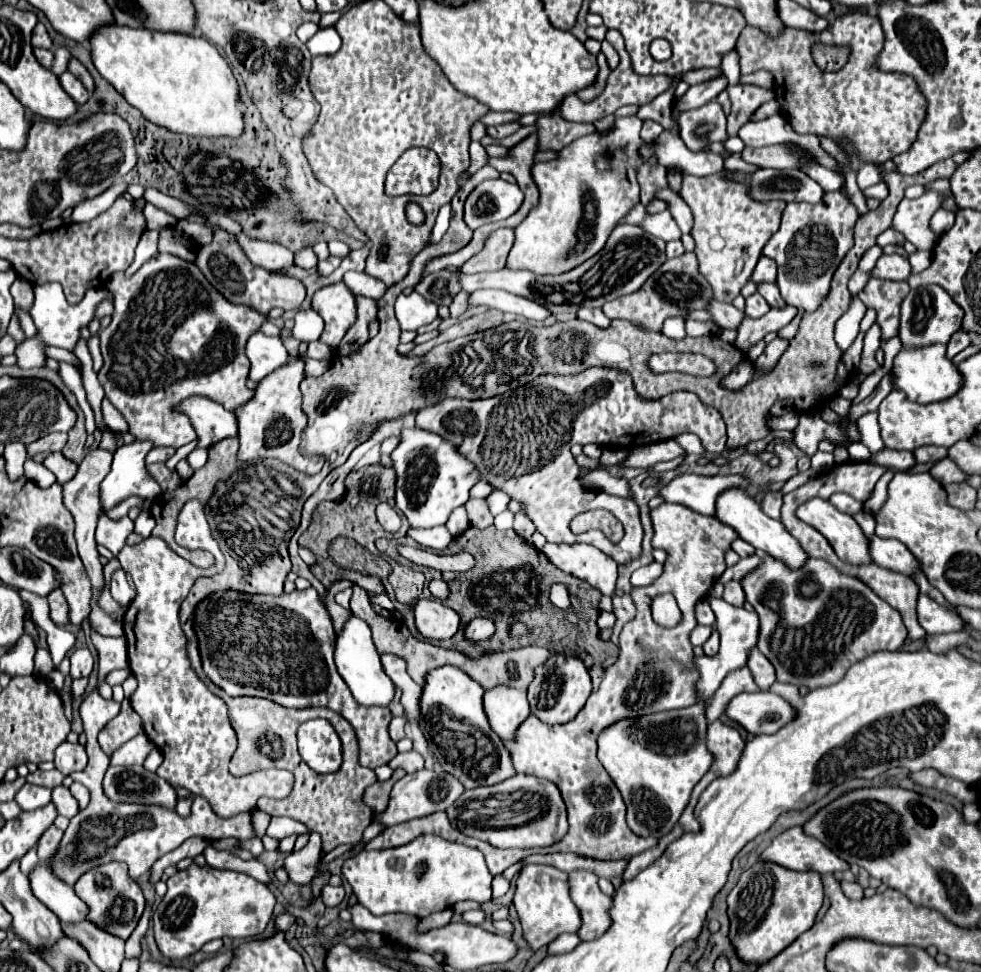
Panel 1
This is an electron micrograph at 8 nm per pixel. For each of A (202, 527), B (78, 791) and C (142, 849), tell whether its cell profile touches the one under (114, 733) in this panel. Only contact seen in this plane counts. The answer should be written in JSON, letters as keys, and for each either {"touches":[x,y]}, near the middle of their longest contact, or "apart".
{"A":{"touches":[136,714]},"B":"apart","C":{"touches":[102,729]}}

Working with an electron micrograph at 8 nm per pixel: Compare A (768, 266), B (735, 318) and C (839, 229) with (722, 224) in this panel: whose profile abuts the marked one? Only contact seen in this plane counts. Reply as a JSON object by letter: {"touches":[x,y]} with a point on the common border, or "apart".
{"A":{"touches":[754,267]},"B":{"touches":[721,300]},"C":{"touches":[777,230]}}

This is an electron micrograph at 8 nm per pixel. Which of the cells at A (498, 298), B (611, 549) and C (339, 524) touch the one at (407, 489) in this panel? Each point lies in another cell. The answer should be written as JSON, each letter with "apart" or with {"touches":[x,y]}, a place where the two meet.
{"A":"apart","B":{"touches":[453,445]},"C":{"touches":[395,475]}}

